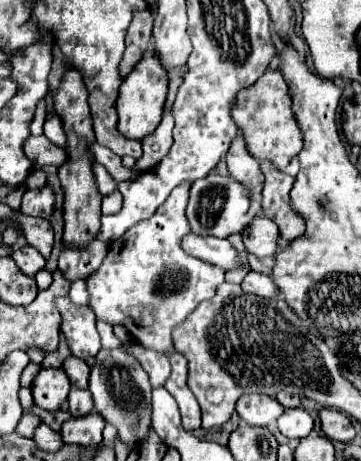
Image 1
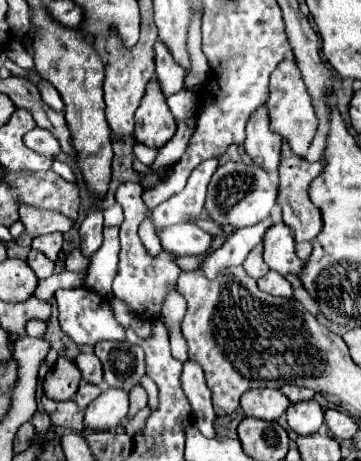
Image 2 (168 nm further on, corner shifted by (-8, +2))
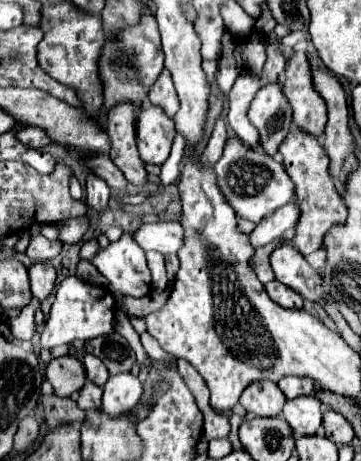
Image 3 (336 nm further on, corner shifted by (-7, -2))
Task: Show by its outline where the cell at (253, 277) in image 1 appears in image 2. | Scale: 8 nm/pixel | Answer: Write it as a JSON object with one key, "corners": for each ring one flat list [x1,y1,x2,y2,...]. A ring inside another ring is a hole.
{"corners":[[270,271,268,275,258,279,258,287,264,293,278,295,278,297,292,297,292,285,276,271]]}

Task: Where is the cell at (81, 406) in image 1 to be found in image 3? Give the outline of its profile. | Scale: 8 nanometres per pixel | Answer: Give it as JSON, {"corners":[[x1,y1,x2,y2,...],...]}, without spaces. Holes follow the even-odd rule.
{"corners":[[87,381,83,385,83,389,79,391,79,399,77,399,77,405,81,409,95,409,95,407,101,407,101,395,103,395,103,389,97,387,95,383]]}

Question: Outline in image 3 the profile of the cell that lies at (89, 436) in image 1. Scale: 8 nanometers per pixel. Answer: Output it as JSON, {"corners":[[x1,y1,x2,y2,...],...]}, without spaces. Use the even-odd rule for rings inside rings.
{"corners":[[119,373,109,377,103,389,103,411,119,415,119,411,133,411,143,395,141,381,131,373]]}

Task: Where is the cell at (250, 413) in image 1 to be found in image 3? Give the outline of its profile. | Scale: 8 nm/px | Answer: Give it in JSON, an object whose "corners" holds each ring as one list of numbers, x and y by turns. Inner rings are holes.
{"corners":[[255,381,243,391,241,405,257,417,277,417,285,405,285,395,273,381]]}

